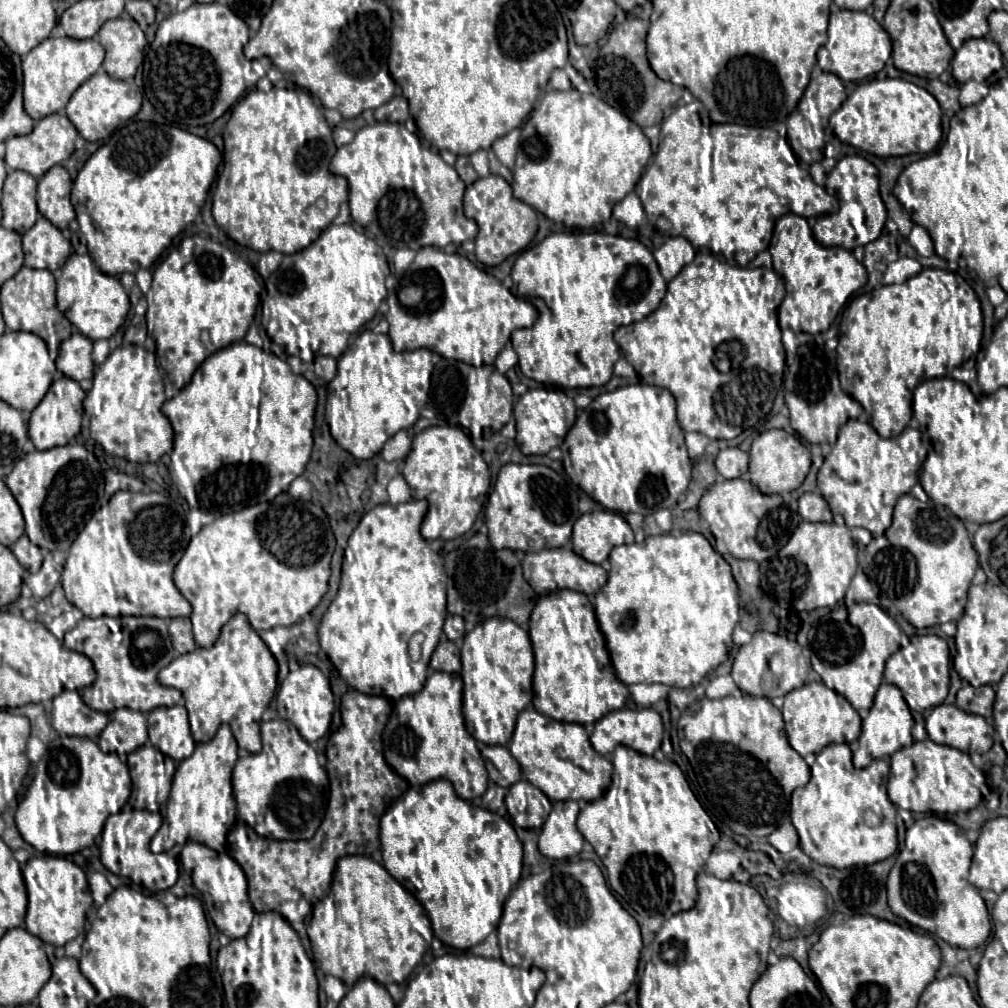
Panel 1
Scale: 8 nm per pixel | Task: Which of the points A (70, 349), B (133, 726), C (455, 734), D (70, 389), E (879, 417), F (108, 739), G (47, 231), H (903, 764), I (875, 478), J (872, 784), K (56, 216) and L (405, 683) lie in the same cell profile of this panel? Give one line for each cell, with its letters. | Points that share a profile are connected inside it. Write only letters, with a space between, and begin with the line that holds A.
A
B F
C
D
E
G
H
I
J
K
L

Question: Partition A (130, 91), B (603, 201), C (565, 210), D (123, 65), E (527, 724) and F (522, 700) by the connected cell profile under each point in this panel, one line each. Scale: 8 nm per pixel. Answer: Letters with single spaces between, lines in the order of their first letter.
A
B C
D
E
F

